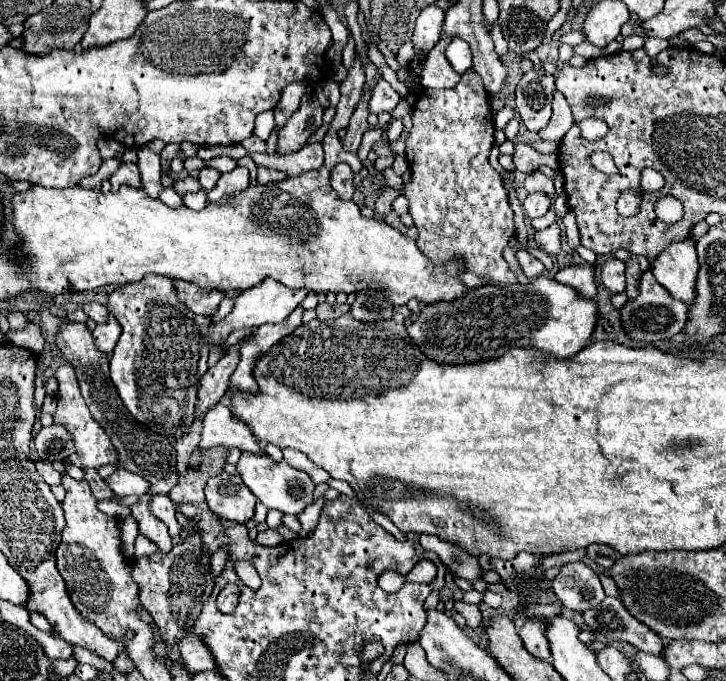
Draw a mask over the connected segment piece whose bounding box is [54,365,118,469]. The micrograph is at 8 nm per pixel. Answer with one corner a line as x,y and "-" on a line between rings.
62,365
58,371
56,371
56,379
58,379
58,395
56,395
56,413
54,413
54,423
62,423
70,429
72,437
74,437
74,443
76,443
76,451
66,459
66,463
74,463
78,467
102,467
106,463
116,463
118,455
116,455
116,449
112,447
110,439
106,437
106,433
102,431
102,427
92,419
90,411
88,411
88,405
84,403
82,399
82,393
80,393
80,387
78,387
78,381
76,381
76,373
74,373
74,367
72,365

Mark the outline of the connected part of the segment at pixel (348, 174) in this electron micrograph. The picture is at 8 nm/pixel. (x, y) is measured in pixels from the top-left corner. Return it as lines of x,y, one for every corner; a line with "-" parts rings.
338,163
332,169
332,189
336,191
336,195
340,199
352,199
352,195
354,195
352,177
354,177
354,173
352,173
350,165
346,165
346,163

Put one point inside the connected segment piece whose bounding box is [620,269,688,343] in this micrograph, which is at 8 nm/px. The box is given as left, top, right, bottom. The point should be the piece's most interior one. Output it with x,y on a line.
653,315

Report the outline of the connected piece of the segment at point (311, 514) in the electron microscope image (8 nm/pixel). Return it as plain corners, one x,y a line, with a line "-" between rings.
320,497
320,499
316,499
312,505
308,505
308,507
298,515
298,519
300,519
300,523
302,523
302,529
300,529
298,537
308,537
308,535
312,533
312,529
316,527
316,523
318,523
318,519
320,519
320,511
322,511
324,503
326,503
326,499

